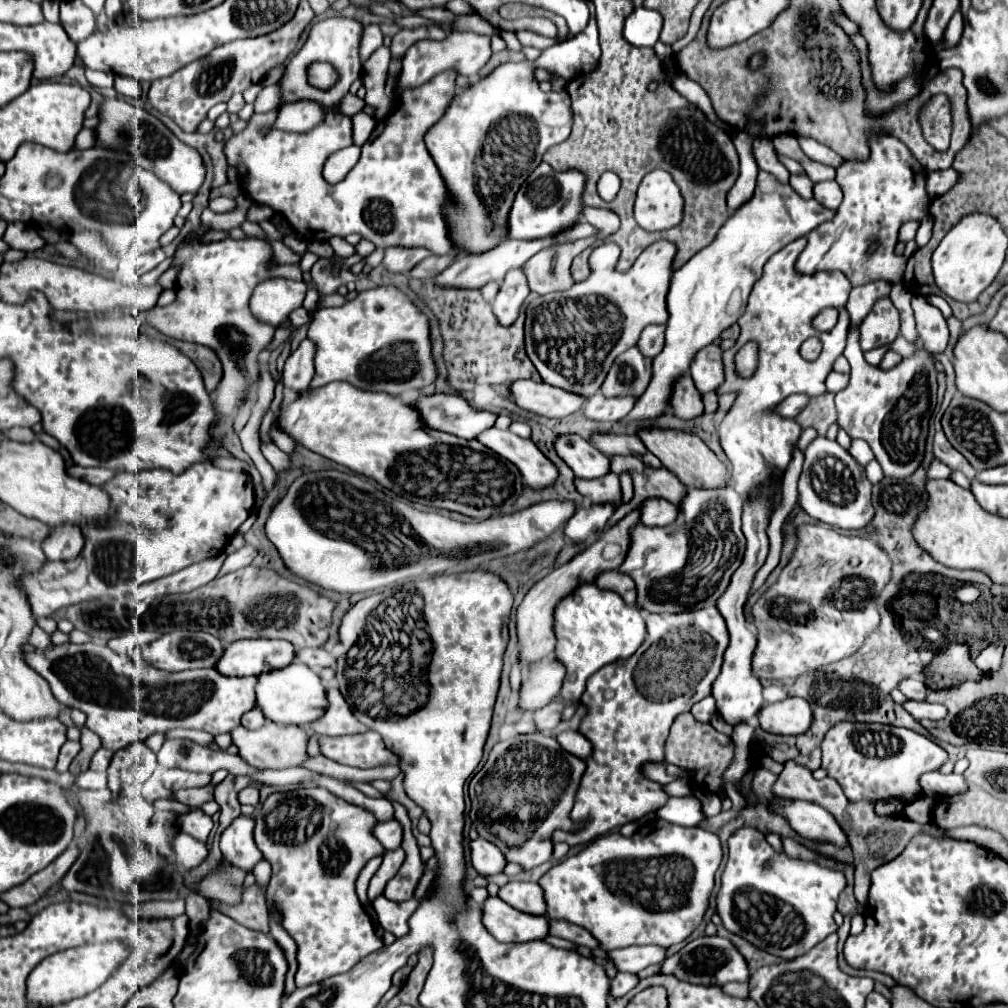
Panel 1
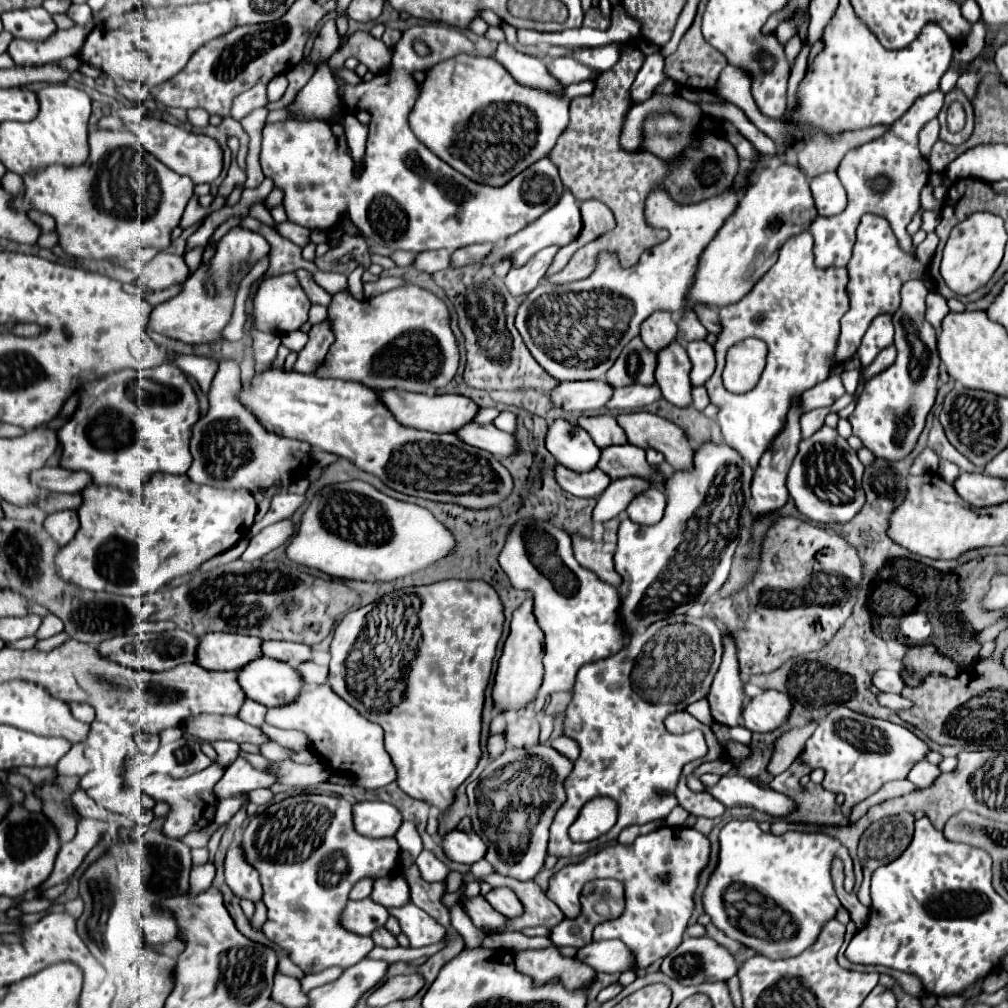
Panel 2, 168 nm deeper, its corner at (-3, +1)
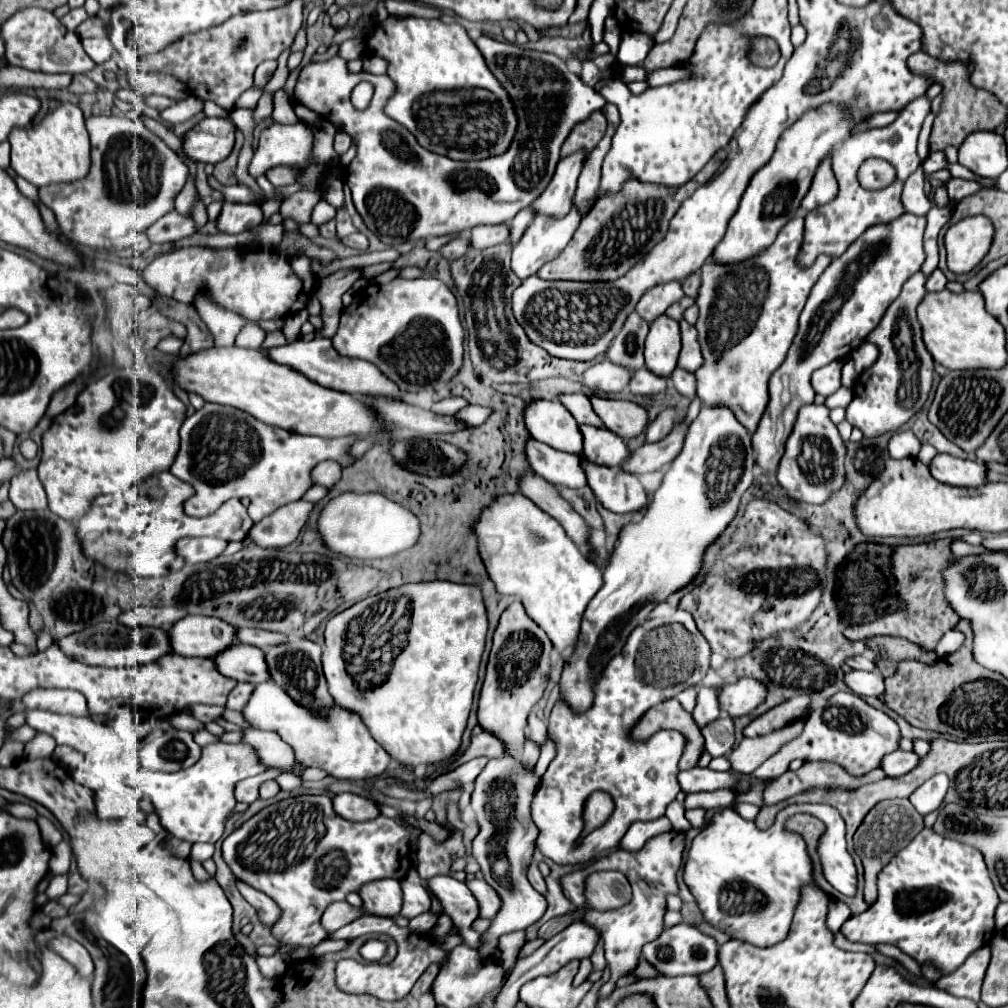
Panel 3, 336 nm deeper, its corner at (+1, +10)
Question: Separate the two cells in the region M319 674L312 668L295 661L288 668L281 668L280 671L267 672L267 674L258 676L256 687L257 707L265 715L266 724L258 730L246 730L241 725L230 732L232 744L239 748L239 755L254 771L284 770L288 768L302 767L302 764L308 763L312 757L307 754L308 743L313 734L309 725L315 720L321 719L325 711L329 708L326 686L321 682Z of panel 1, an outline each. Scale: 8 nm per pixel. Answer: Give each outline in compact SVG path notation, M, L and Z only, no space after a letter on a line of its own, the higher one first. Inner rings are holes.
M295 661L288 668L267 672L258 676L256 687L257 707L265 715L265 719L283 725L308 725L321 719L329 708L326 686L321 682L319 674L312 668Z
M266 719L266 724L258 730L246 730L241 725L230 732L232 744L239 748L239 755L254 771L284 770L302 767L312 757L307 754L309 739L312 735L309 725L283 725Z

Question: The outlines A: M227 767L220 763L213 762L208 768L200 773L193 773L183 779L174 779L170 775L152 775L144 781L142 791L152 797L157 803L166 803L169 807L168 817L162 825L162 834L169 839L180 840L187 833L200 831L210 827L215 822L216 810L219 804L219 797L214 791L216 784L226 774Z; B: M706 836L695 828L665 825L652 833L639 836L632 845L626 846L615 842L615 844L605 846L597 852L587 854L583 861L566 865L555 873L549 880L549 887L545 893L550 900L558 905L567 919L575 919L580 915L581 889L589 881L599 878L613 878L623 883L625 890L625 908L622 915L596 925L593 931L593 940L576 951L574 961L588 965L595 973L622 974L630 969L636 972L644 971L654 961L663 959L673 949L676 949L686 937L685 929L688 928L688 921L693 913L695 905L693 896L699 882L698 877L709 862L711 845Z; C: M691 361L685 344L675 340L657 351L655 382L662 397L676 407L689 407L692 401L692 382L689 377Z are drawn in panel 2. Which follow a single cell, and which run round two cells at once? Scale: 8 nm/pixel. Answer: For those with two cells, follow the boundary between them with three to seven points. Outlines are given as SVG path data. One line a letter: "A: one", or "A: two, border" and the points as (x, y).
A: one
B: two, border (593, 940), (618, 939), (631, 952), (630, 968)
C: one

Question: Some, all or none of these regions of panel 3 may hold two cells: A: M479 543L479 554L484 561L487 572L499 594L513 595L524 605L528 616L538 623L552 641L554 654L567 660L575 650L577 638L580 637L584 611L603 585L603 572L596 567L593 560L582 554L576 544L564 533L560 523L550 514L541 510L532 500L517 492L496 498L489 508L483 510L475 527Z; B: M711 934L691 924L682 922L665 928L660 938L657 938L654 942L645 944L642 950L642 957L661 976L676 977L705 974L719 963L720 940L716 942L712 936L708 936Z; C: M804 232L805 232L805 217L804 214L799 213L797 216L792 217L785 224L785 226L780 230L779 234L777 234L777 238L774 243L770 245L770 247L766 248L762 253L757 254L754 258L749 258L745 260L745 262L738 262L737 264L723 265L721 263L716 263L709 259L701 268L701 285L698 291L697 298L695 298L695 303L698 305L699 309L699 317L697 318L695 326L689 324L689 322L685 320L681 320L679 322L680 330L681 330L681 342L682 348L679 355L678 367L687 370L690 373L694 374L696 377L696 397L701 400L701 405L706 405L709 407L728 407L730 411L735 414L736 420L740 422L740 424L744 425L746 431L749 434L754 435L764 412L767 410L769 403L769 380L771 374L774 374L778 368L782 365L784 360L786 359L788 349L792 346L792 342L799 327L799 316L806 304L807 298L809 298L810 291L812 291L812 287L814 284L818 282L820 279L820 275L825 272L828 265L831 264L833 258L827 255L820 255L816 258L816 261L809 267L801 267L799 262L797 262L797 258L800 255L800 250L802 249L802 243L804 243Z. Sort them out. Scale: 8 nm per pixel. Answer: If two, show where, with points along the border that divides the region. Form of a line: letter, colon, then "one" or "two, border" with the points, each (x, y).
A: one
B: one
C: two, border (695, 326), (703, 361), (692, 372)

